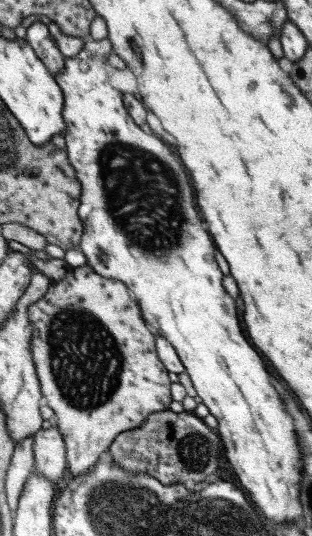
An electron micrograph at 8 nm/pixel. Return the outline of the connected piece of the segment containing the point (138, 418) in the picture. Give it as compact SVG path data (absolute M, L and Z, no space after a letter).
M88 265L79 267L66 267L65 276L59 282L50 282L48 290L41 299L32 303L27 309L27 319L31 327L31 353L35 366L35 373L39 381L41 395L47 399L47 405L53 410L55 417L55 427L59 430L66 450L66 477L76 477L81 473L86 473L90 467L93 467L99 455L108 450L112 439L122 431L127 431L141 425L141 422L150 413L168 409L172 400L170 397L170 382L168 372L164 365L159 361L155 352L155 339L145 327L145 321L141 318L141 311L136 302L131 297L130 291L118 281L118 279L105 279L97 275Z

